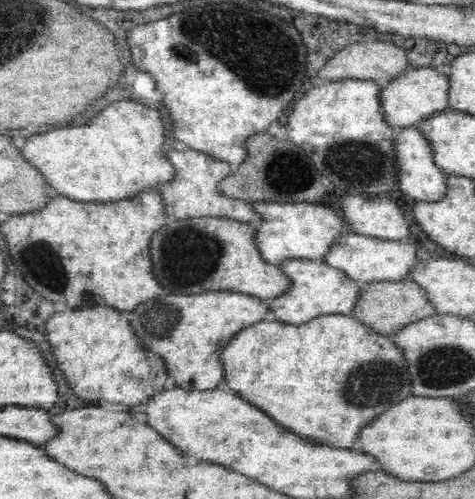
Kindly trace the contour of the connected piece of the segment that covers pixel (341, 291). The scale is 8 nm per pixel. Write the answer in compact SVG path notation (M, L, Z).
M286 259L279 264L288 276L288 289L269 301L266 320L276 320L292 325L306 323L320 315L350 315L361 287L343 271L330 267L324 260Z

